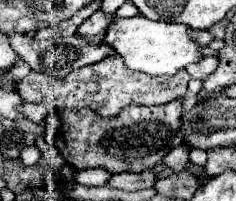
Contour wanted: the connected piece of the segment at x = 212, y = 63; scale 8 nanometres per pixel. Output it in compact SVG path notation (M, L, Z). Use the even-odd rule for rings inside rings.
M204 57L200 63L192 63L192 67L186 67L186 71L192 75L192 79L206 79L208 75L214 73L216 67L218 67L216 57Z

